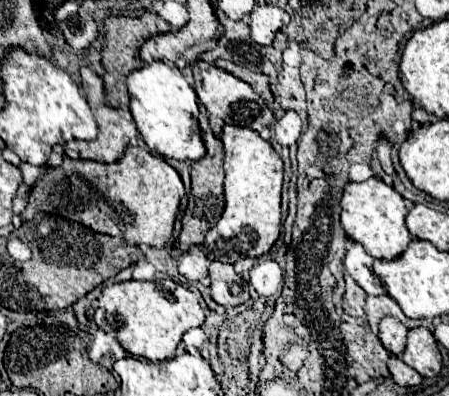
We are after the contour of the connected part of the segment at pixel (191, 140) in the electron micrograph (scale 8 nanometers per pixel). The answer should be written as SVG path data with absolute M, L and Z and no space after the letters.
M156 61L132 71L126 77L126 87L130 95L132 117L150 151L178 161L198 161L206 155L198 127L198 97L178 67L168 67L166 63Z

